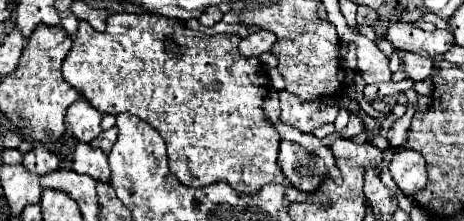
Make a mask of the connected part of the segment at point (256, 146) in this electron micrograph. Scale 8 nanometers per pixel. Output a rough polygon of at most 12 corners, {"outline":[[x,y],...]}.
{"outline":[[80,22],[62,76],[192,188],[288,184],[238,34]]}

